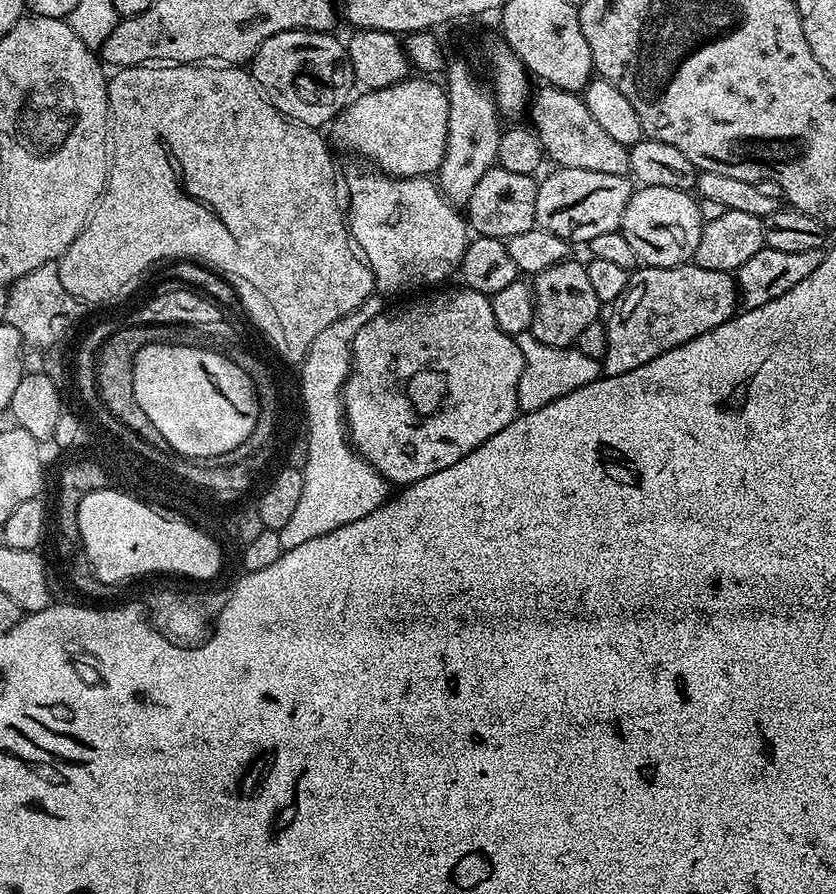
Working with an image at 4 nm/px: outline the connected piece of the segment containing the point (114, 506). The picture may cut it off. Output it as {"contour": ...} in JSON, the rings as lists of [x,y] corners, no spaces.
{"contour":[[[103,491],[100,496],[87,496],[84,508],[80,508],[74,521],[84,528],[86,544],[82,552],[92,552],[93,574],[104,576],[102,582],[119,585],[120,580],[132,580],[135,576],[148,576],[151,572],[177,572],[180,576],[189,576],[192,580],[212,580],[220,572],[222,557],[212,547],[210,538],[200,536],[193,528],[186,527],[186,522],[170,522],[162,519],[162,514],[148,512],[146,506],[132,504],[131,498],[115,496],[113,491]]]}

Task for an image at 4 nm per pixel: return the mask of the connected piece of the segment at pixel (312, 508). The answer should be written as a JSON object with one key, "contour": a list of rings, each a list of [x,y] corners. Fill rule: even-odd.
{"contour":[[[373,294],[366,298],[358,310],[350,310],[350,314],[338,318],[338,322],[330,322],[330,326],[326,326],[326,330],[322,330],[322,334],[310,342],[310,350],[299,365],[299,370],[305,376],[304,383],[298,389],[307,393],[308,412],[311,415],[311,459],[302,460],[304,481],[298,507],[290,522],[278,530],[284,549],[302,546],[302,542],[322,538],[322,534],[330,534],[330,530],[338,530],[338,526],[358,522],[358,518],[366,518],[366,514],[378,510],[390,498],[388,479],[365,462],[349,441],[342,399],[344,383],[352,370],[354,338],[358,330],[370,322],[370,318],[385,311],[385,308],[385,297]]]}

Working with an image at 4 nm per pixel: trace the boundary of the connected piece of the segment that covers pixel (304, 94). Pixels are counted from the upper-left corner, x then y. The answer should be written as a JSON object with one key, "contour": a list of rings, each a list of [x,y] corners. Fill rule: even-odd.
{"contour":[[[295,28],[289,32],[279,32],[262,42],[250,61],[250,71],[261,92],[268,101],[288,119],[317,130],[331,125],[336,115],[343,110],[353,95],[352,88],[356,84],[354,70],[350,66],[348,50],[343,39],[335,40],[335,35],[326,32],[305,32],[303,28]]]}

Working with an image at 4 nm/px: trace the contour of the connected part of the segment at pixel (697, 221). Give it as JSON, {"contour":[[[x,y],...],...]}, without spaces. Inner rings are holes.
{"contour":[[[640,186],[633,191],[630,202],[626,202],[626,210],[622,214],[620,231],[624,233],[626,242],[634,246],[634,254],[641,265],[649,268],[673,268],[679,264],[687,264],[692,259],[694,250],[698,250],[698,238],[704,229],[704,219],[700,213],[697,197],[691,191],[670,186]]]}

